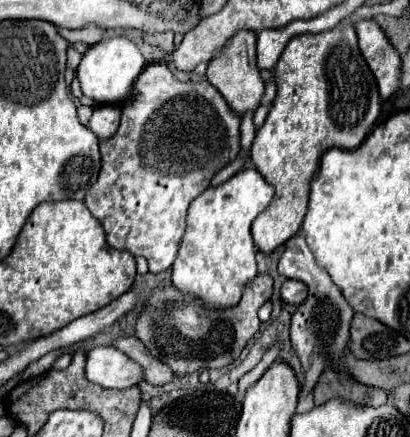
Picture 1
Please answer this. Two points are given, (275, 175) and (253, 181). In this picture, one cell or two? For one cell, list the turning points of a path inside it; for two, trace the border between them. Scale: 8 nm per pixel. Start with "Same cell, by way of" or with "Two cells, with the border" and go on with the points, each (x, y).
Two cells, with the border (251, 164), (275, 188), (275, 195), (271, 203), (252, 223), (253, 240), (257, 245), (258, 251)

